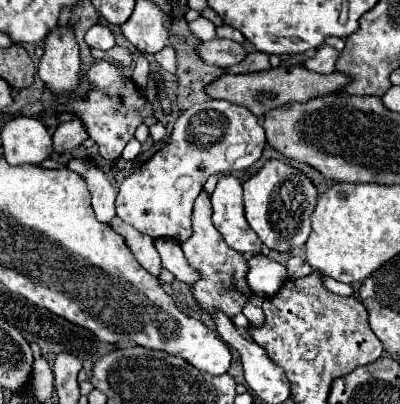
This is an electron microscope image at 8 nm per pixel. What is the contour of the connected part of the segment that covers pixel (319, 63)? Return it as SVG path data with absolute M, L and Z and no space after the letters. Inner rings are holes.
M323 45L317 49L317 55L309 61L305 61L305 67L315 71L315 73L333 73L335 71L335 63L337 63L337 55L339 51L329 47L329 45Z

